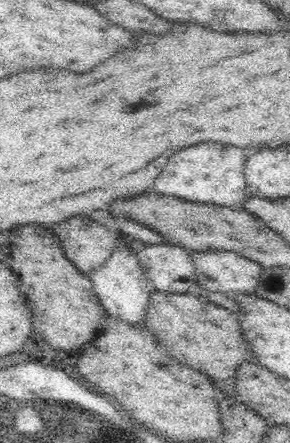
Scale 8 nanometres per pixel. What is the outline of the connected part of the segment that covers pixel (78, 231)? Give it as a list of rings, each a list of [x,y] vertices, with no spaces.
[[[78,217],[56,227],[56,235],[66,256],[78,272],[90,277],[112,257],[121,234],[98,223],[82,223]]]

